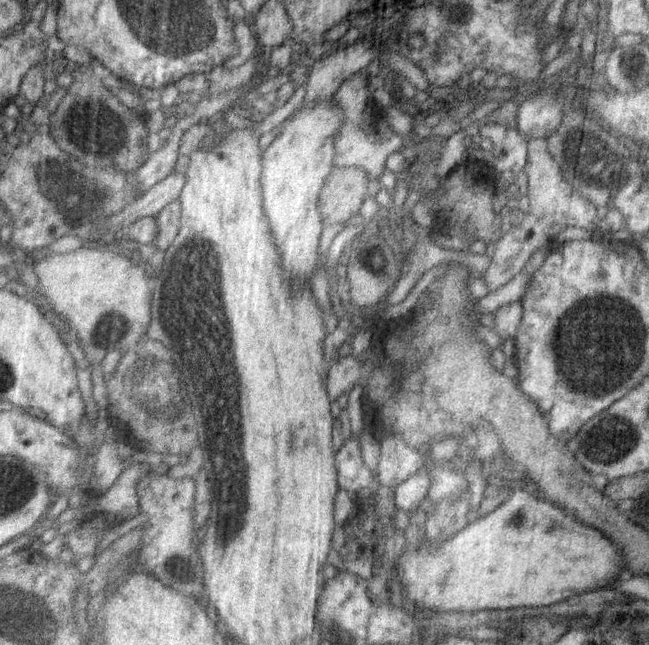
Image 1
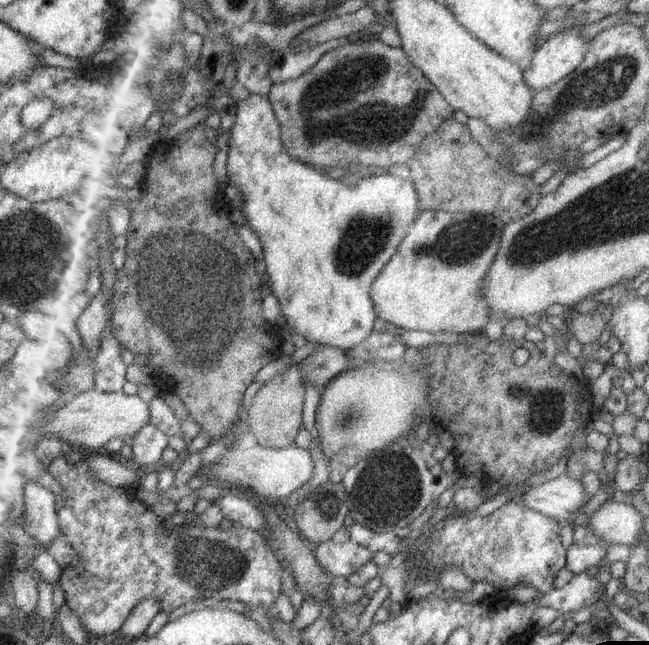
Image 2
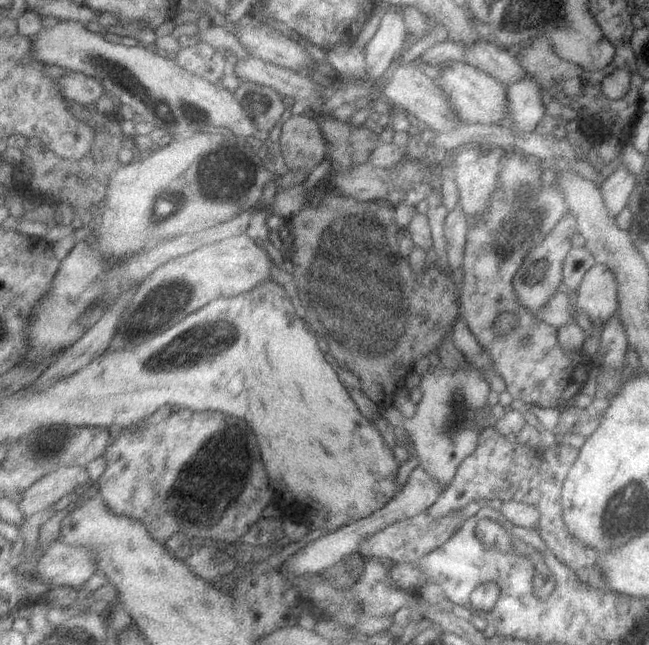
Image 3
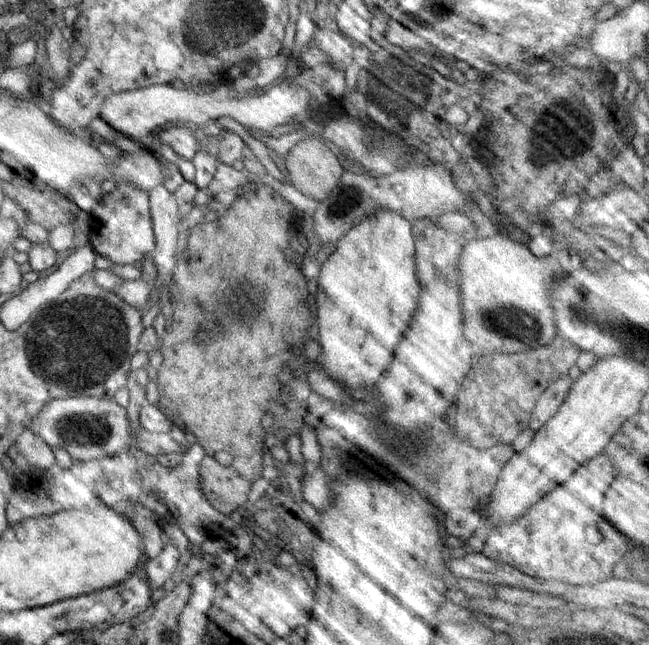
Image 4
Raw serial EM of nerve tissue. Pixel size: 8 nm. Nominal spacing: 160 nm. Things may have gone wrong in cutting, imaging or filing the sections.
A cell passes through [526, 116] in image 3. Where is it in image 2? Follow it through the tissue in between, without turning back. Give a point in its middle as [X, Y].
[41, 521]

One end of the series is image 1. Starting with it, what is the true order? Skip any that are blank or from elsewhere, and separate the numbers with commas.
1, 4, 2, 3

